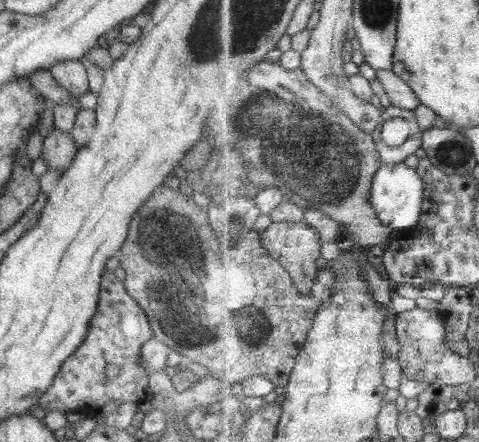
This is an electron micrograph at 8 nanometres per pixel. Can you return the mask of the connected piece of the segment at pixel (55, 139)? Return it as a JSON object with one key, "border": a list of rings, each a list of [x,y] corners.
{"border":[[[53,126],[47,136],[43,137],[40,157],[45,160],[49,171],[55,171],[61,176],[71,166],[77,149],[68,133]]]}

